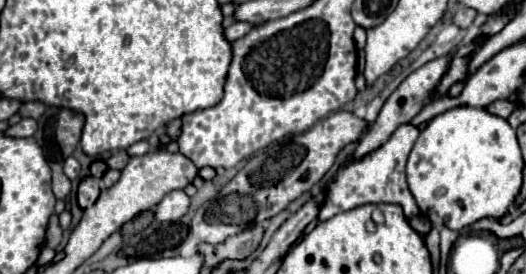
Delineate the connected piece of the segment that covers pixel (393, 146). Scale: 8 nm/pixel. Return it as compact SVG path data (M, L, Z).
M406 123L400 129L396 129L392 133L392 137L380 149L372 151L370 155L366 155L360 161L348 161L344 167L340 167L336 177L328 183L326 201L320 209L318 221L328 221L330 217L334 217L342 211L350 211L350 209L356 209L366 203L396 203L404 209L406 219L418 215L420 213L418 205L406 183L406 159L412 151L416 137L418 137L418 129L410 123Z

